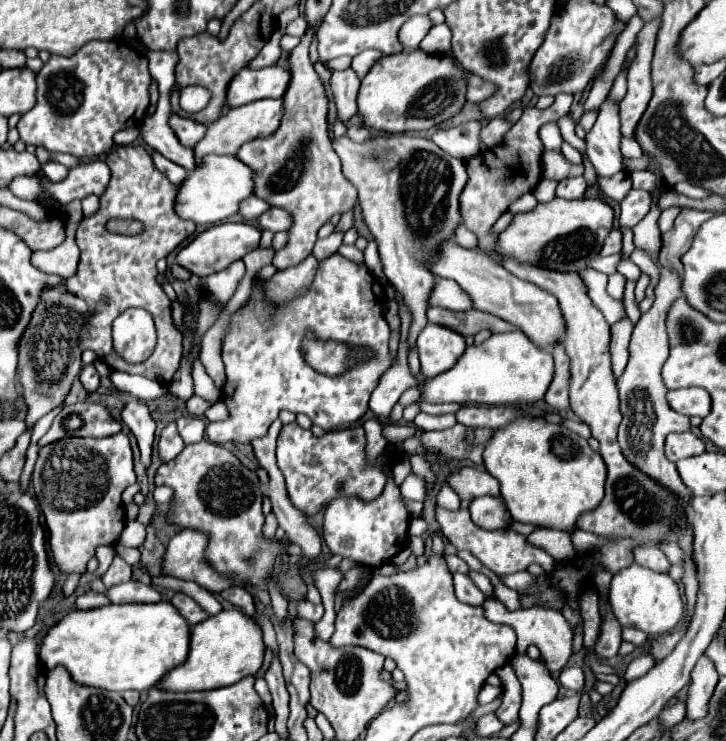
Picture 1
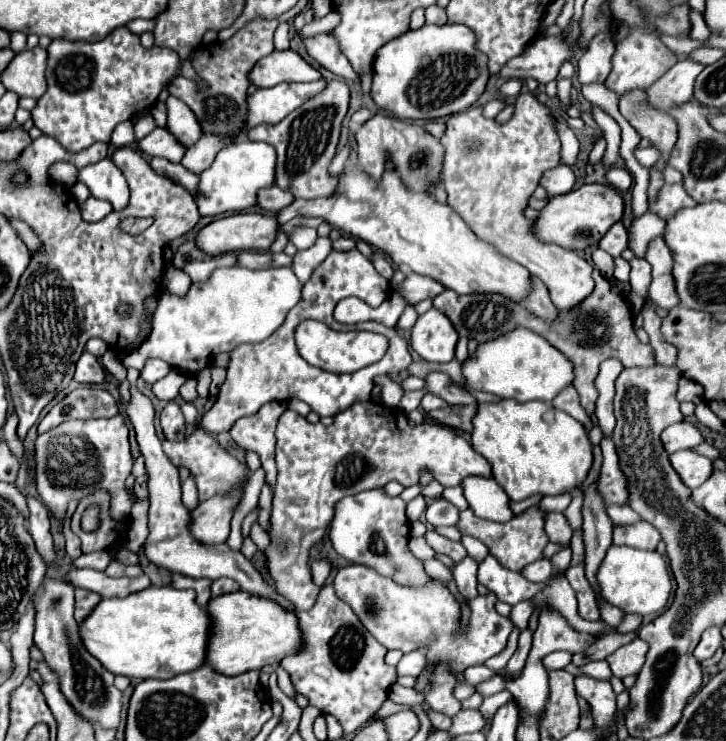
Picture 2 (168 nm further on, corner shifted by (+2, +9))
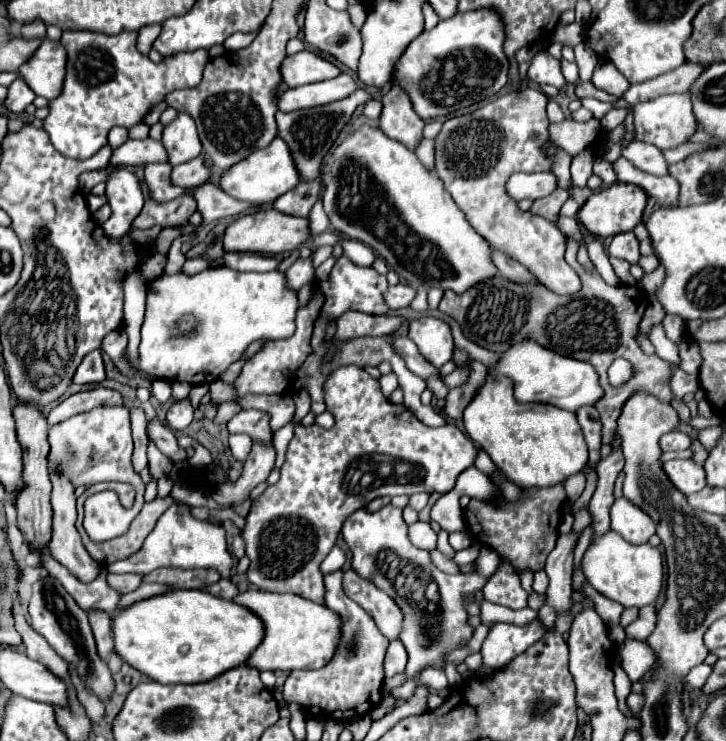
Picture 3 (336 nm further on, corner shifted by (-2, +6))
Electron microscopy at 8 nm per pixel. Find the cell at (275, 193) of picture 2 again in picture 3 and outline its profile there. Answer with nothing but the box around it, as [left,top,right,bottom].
[273,178,319,218]

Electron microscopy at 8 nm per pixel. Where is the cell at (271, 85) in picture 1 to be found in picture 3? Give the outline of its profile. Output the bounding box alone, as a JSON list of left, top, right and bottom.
[281,50,341,88]

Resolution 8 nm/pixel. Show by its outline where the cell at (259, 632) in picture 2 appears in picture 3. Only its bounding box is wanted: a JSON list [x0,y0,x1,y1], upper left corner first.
[233,590,339,670]

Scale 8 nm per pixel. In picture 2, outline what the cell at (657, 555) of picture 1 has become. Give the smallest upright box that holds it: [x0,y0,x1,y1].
[613,521,661,551]

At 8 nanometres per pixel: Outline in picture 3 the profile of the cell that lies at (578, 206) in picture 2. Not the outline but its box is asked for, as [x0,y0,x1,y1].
[575,184,647,238]

